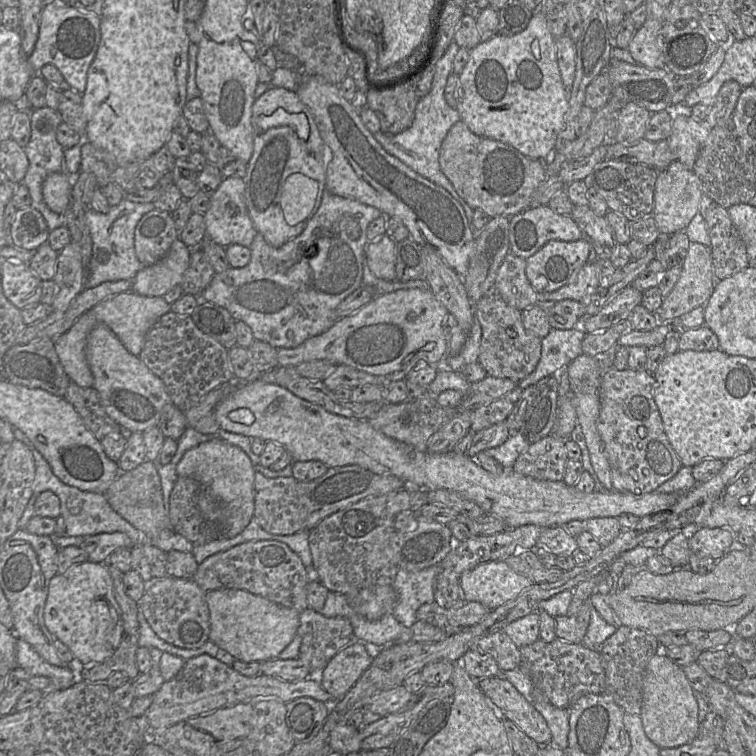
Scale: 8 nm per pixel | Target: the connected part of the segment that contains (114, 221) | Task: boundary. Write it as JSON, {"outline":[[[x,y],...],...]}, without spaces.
{"outline":[[[127,199],[111,206],[105,214],[90,208],[85,210],[85,222],[92,240],[92,253],[86,269],[85,288],[93,288],[107,281],[133,279],[145,267],[137,258],[134,249],[134,232],[142,216],[154,208],[153,203],[135,203]]]}

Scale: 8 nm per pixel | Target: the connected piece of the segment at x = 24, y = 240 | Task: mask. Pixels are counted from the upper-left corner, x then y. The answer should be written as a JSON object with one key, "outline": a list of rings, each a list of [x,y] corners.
{"outline":[[[30,206],[25,207],[14,215],[9,243],[18,249],[34,252],[48,241],[49,232],[42,214]]]}

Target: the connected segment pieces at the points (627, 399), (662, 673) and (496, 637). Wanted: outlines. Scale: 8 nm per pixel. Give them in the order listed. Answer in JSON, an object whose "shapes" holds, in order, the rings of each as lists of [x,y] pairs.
{"shapes":[[[[613,366],[602,377],[597,429],[605,446],[605,454],[611,471],[612,488],[617,492],[643,495],[656,491],[659,486],[672,478],[682,466],[665,433],[664,424],[653,397],[653,385],[654,374],[647,370],[635,371],[630,368],[617,370]]],[[[663,652],[649,660],[642,681],[642,705],[639,717],[646,736],[660,749],[677,748],[693,741],[700,732],[698,704],[683,668]]],[[[503,630],[475,639],[470,650],[491,655],[501,672],[518,668],[521,663],[519,648]]]]}

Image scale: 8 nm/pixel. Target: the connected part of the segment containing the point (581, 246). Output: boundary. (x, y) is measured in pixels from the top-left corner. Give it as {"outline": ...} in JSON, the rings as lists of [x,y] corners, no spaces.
{"outline":[[[584,237],[577,241],[550,240],[527,259],[526,276],[539,292],[553,292],[573,282],[579,270],[588,262],[591,243]]]}

